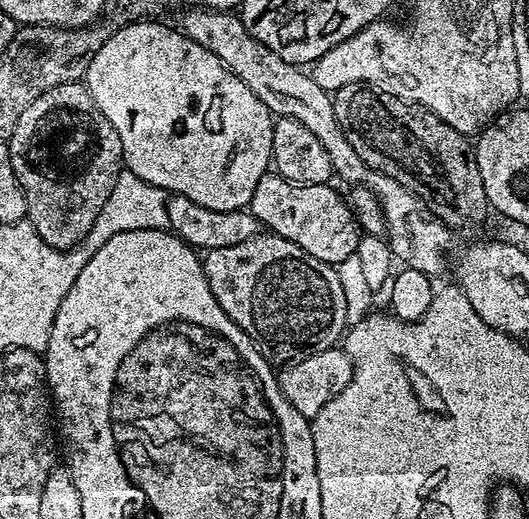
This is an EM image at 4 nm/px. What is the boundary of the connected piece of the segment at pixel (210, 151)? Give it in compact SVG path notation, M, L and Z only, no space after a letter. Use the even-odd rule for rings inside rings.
M149 18L116 29L98 54L94 54L86 87L94 102L101 106L132 104L132 124L124 116L114 120L118 138L124 140L122 150L127 171L138 174L150 186L158 186L171 195L184 195L209 210L247 209L254 198L254 186L270 172L272 112L250 86L246 86L246 96L240 96L240 88L232 88L236 75L213 52L198 46L183 31L160 23L164 22Z

